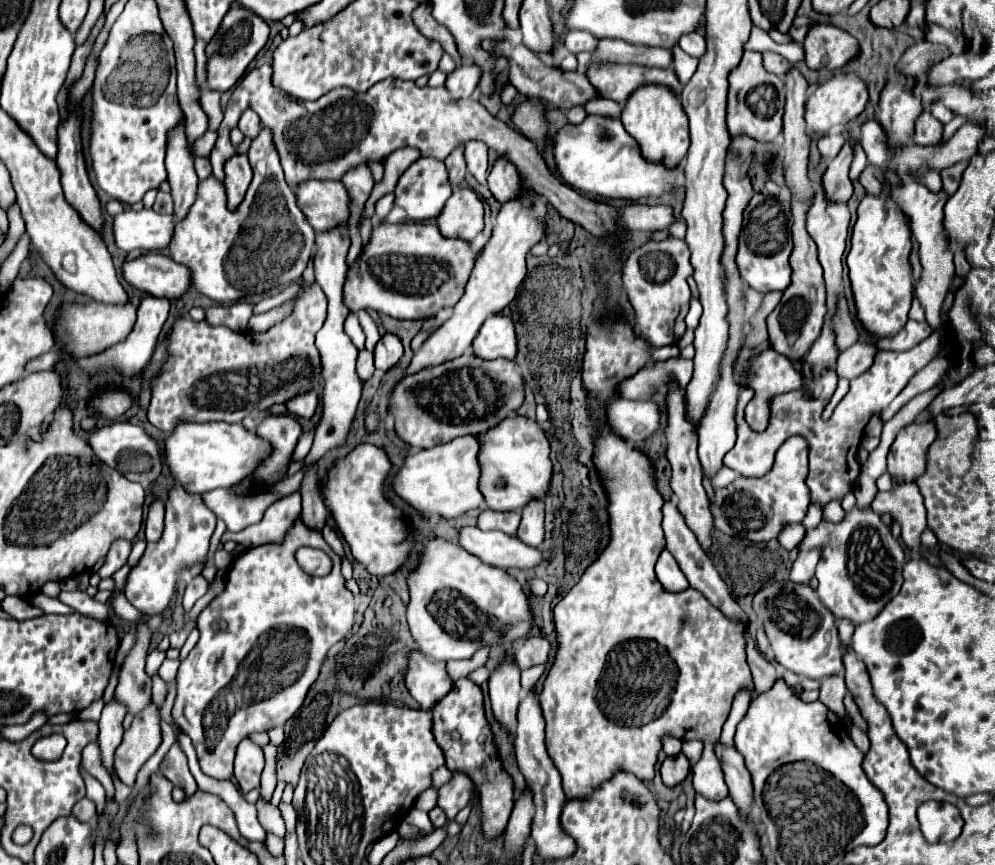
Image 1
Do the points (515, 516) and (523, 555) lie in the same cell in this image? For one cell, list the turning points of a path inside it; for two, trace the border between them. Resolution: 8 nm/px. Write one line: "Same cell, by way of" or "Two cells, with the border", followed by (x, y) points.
Two cells, with the border (477, 523), (482, 530), (499, 530), (503, 533), (506, 533), (507, 535), (513, 537), (517, 536)

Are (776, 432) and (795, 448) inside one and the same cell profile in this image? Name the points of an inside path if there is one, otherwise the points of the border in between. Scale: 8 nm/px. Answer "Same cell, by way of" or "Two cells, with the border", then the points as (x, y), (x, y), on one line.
Two cells, with the border (765, 475), (773, 468), (776, 454), (781, 445), (787, 439), (801, 436), (806, 440), (806, 444), (808, 444), (809, 466), (807, 484), (809, 486)

